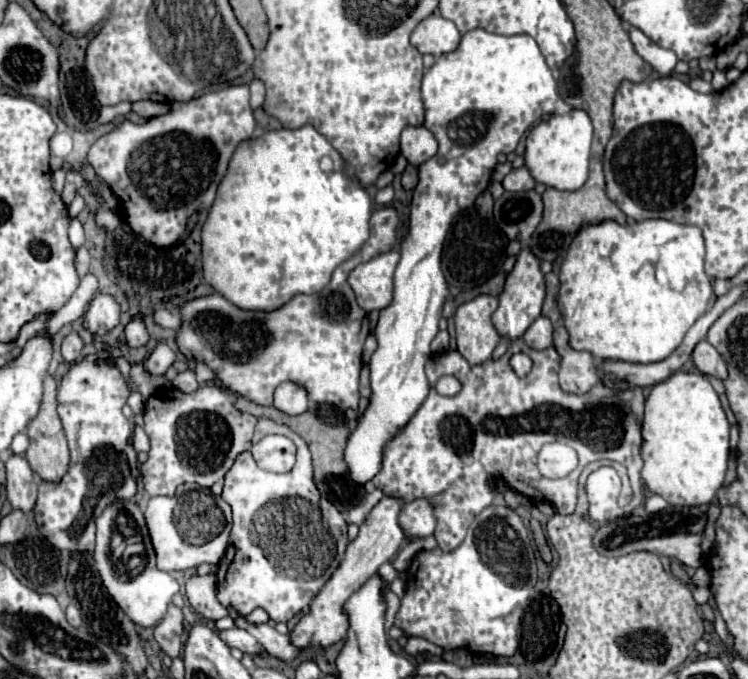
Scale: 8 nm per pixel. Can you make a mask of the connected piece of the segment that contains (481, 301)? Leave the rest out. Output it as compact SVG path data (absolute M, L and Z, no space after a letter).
M478 295L476 299L462 303L454 313L458 351L470 365L488 361L500 341L500 335L492 325L492 313L496 307L496 297Z

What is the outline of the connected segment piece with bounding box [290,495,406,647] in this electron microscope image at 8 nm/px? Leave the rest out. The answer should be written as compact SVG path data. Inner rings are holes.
M384 497L366 517L366 521L360 525L360 533L358 537L348 543L344 561L340 563L340 567L334 571L334 575L328 579L328 583L324 585L324 589L314 597L310 609L300 617L300 621L296 623L294 631L290 633L292 643L296 647L330 647L338 641L342 641L346 637L348 631L348 615L344 613L344 603L346 599L350 599L350 595L354 591L358 591L358 587L362 587L362 583L366 583L366 579L370 575L376 573L376 569L390 561L400 545L404 543L404 531L398 525L398 513L400 513L402 501L394 499L394 497Z

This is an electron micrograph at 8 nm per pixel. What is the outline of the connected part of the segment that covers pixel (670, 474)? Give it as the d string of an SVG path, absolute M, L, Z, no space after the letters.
M676 371L670 379L652 387L646 399L646 415L642 423L644 435L644 469L642 479L646 487L662 495L670 505L708 505L724 483L728 455L730 455L730 423L722 409L720 397L702 373Z

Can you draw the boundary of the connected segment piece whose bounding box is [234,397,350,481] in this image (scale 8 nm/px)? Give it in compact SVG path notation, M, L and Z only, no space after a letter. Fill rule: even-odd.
M238 397L234 405L236 405L240 411L246 411L246 413L250 413L250 415L268 417L268 419L272 419L272 421L276 421L276 423L284 423L284 425L288 425L292 431L296 431L302 439L306 439L306 443L308 443L308 447L310 447L310 451L312 451L312 459L314 459L314 477L316 477L318 481L322 481L322 479L326 479L326 477L330 477L330 475L344 475L344 473L348 473L348 467L346 467L346 461L344 461L344 447L346 447L350 429L348 429L346 425L336 425L336 427L326 425L326 423L322 423L322 421L318 419L318 415L316 415L314 411L306 411L306 413L302 413L302 415L292 417L292 415L286 415L286 413L278 411L276 407L262 407L262 405L256 405L254 401L244 399L244 397Z

